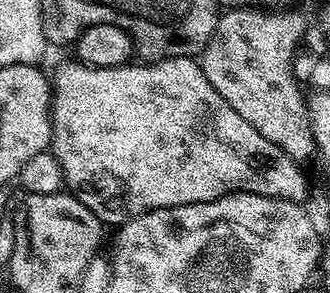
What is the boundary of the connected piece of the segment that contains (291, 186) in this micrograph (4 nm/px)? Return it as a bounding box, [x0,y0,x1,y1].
[52,55,310,225]

